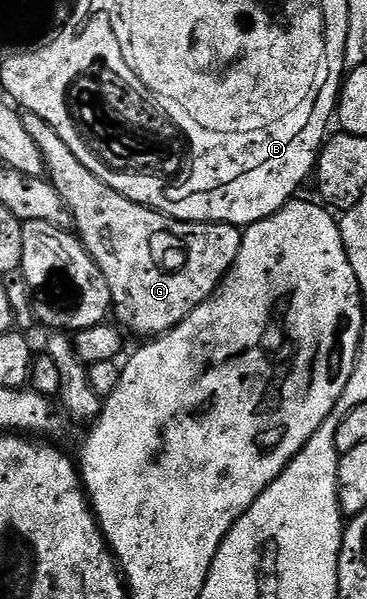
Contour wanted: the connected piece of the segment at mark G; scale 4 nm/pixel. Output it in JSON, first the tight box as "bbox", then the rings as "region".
{"bbox":[22,111,242,338],"region":[[[22,111],[23,126],[27,126],[27,134],[35,142],[35,146],[43,154],[45,170],[50,184],[59,190],[63,202],[73,215],[73,228],[90,258],[103,270],[103,278],[107,278],[107,286],[111,286],[113,295],[112,311],[115,320],[122,329],[134,332],[141,338],[156,338],[171,331],[176,324],[182,324],[187,317],[217,291],[229,269],[237,260],[241,249],[242,229],[235,224],[196,224],[186,220],[176,220],[164,216],[153,208],[139,206],[123,194],[111,190],[107,182],[95,178],[75,154],[71,154],[67,142],[55,134],[55,130],[39,114]]]}

